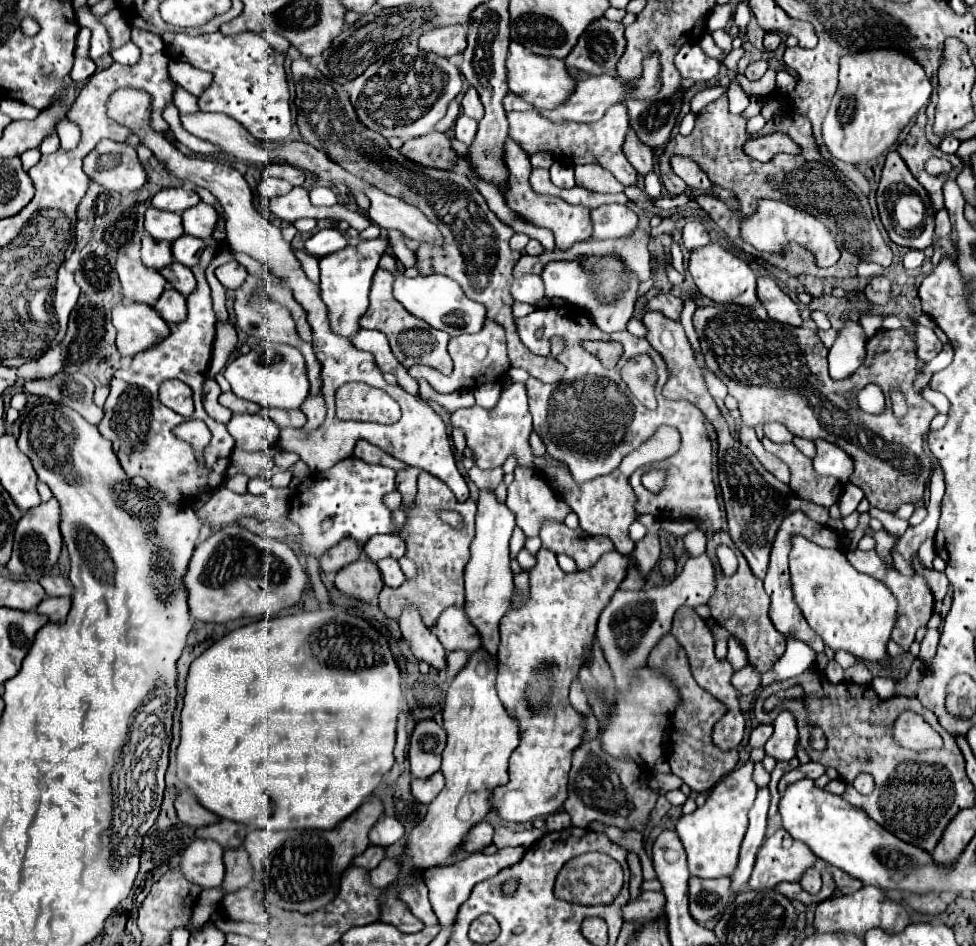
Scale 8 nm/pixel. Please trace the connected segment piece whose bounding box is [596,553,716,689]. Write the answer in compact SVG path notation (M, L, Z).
M706 553L688 559L682 573L672 583L646 585L642 591L618 589L612 601L608 603L608 607L600 613L598 629L596 629L596 639L606 655L606 661L610 663L616 687L624 689L626 683L630 681L630 673L636 667L644 665L656 643L670 633L672 615L676 613L678 607L704 605L710 601L714 591L716 591L716 571L712 559Z

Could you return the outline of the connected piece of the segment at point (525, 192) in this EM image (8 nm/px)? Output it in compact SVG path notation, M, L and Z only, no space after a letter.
M510 137L504 141L504 153L502 153L502 161L506 163L506 169L510 167L510 177L506 181L507 189L502 192L506 205L522 215L524 221L536 225L536 227L546 227L556 235L556 245L560 249L568 249L570 245L574 245L576 241L584 241L592 235L592 221L590 221L590 209L582 207L582 205L570 205L564 199L550 195L538 195L532 191L530 183L528 183L528 175L530 175L530 161L526 151L514 143Z

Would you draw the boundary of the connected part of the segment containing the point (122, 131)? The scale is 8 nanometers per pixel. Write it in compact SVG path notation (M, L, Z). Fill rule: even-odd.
M132 27L132 43L136 43L142 51L142 57L136 65L118 65L118 63L112 63L108 69L104 71L98 71L94 73L82 87L82 91L78 93L72 109L70 109L70 121L78 123L80 129L82 129L82 139L80 139L80 145L66 153L62 149L58 149L56 153L52 155L42 155L40 161L34 165L34 167L50 167L50 171L46 173L52 173L50 179L56 179L58 181L58 203L72 203L74 205L78 203L78 199L82 197L82 191L88 187L88 177L82 177L82 179L70 179L74 183L70 183L70 187L64 187L62 179L62 173L74 173L78 177L78 173L82 173L82 159L98 145L98 141L102 139L112 139L112 141L126 141L130 137L130 129L116 123L114 119L110 119L106 113L106 103L108 103L108 97L116 91L116 89L140 89L140 91L146 91L150 97L152 97L152 115L150 115L150 127L154 131L164 131L168 129L168 123L164 121L162 117L162 111L166 107L166 103L172 101L172 93L174 93L174 83L170 81L168 77L168 55L164 55L164 43L158 35L150 33L150 31L144 31L144 29L138 29L138 27ZM86 185L86 187L84 187ZM64 189L70 191L68 197L64 197Z

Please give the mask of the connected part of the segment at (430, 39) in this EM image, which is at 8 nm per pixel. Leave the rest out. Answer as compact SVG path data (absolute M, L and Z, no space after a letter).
M462 25L436 27L420 37L422 51L430 51L442 57L452 57L456 53L462 53L464 47L466 47L466 29Z

